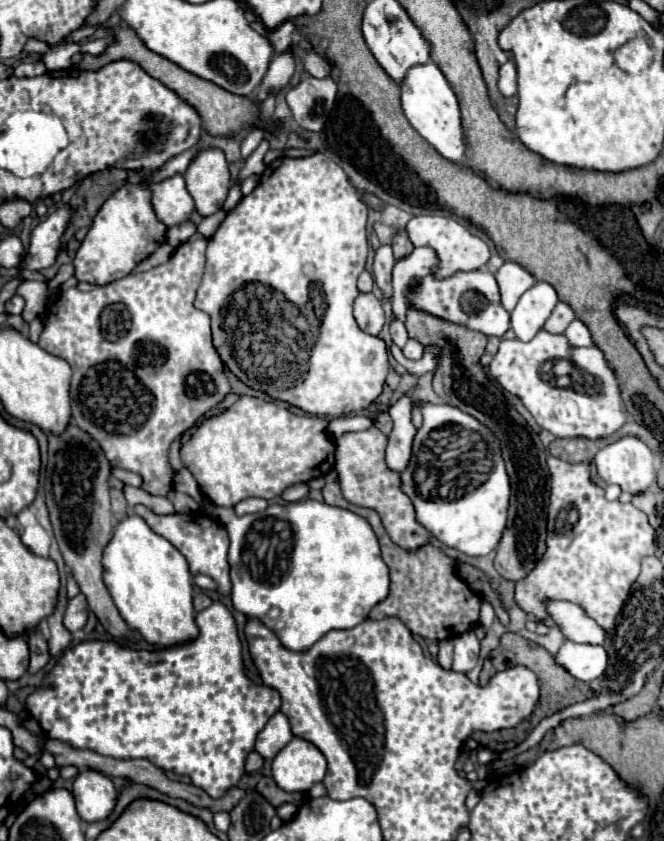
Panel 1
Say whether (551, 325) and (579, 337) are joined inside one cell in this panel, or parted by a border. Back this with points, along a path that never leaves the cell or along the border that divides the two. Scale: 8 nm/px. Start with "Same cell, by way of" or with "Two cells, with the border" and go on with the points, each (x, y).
Two cells, with the border (565, 334), (567, 327), (569, 327), (569, 325), (573, 321), (575, 321), (575, 319), (578, 318)

